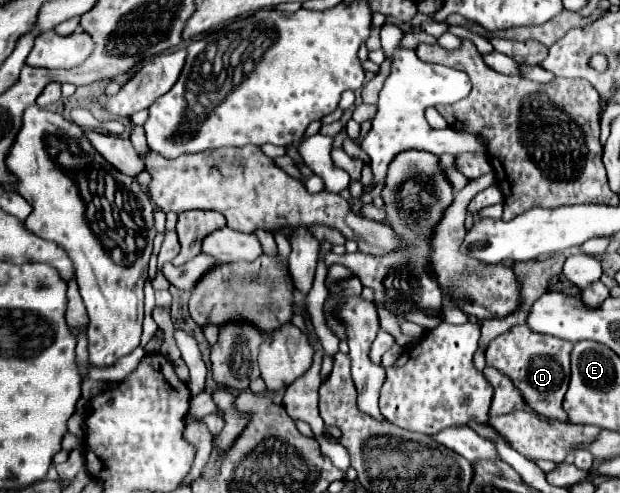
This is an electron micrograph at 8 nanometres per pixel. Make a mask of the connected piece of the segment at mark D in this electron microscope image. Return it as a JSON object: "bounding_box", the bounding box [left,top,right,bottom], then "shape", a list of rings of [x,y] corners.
{"bounding_box":[485,323,573,421],"shape":[[[525,323],[525,325],[515,325],[507,333],[493,339],[489,349],[485,351],[485,357],[487,357],[487,365],[509,375],[509,379],[515,383],[515,387],[521,391],[521,395],[525,397],[525,401],[535,413],[549,419],[567,421],[567,415],[561,403],[569,385],[571,349],[573,349],[573,343],[543,335],[543,333],[533,333]]]}

